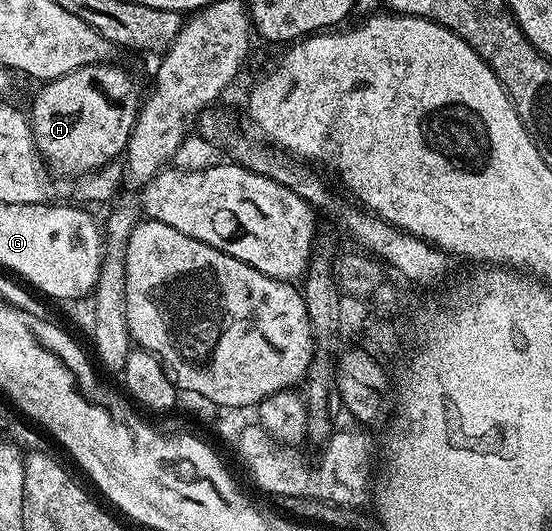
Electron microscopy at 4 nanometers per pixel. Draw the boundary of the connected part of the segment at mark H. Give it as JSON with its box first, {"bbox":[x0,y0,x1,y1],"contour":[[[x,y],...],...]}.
{"bbox":[28,64,141,174],"contour":[[[113,64],[81,66],[40,86],[28,120],[37,151],[54,172],[85,174],[124,154],[140,110],[141,93],[132,75]]]}

